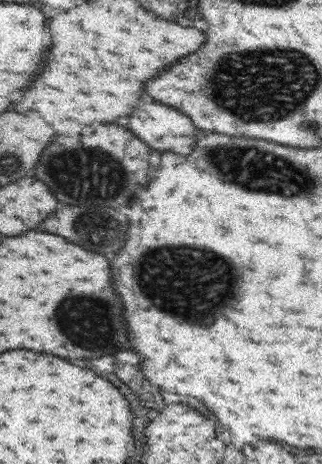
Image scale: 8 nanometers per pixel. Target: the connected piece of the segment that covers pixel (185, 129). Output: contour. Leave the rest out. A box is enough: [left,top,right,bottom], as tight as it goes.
[128,104,201,154]

